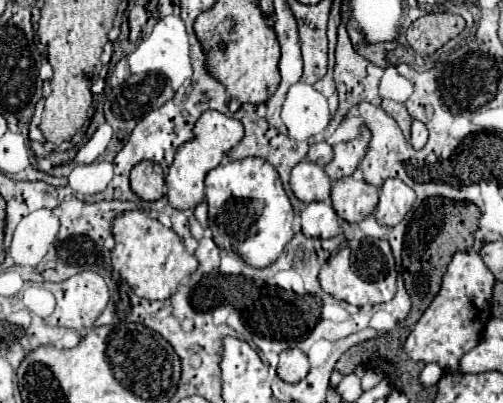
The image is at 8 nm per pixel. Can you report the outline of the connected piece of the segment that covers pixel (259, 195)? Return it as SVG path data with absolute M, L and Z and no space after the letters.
M246 157L240 161L230 161L226 165L218 165L206 175L206 201L208 201L208 221L210 229L214 231L214 241L226 251L236 251L248 265L252 267L268 267L274 263L286 243L294 237L292 231L292 205L282 187L278 171L260 157Z

